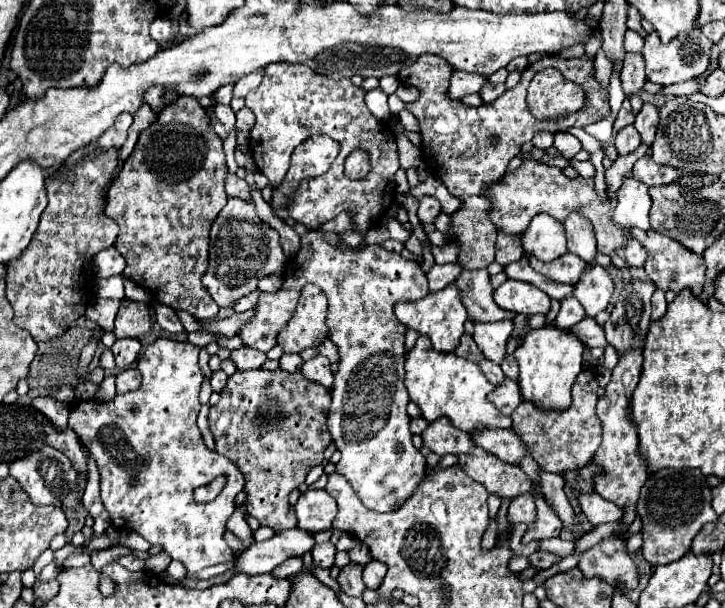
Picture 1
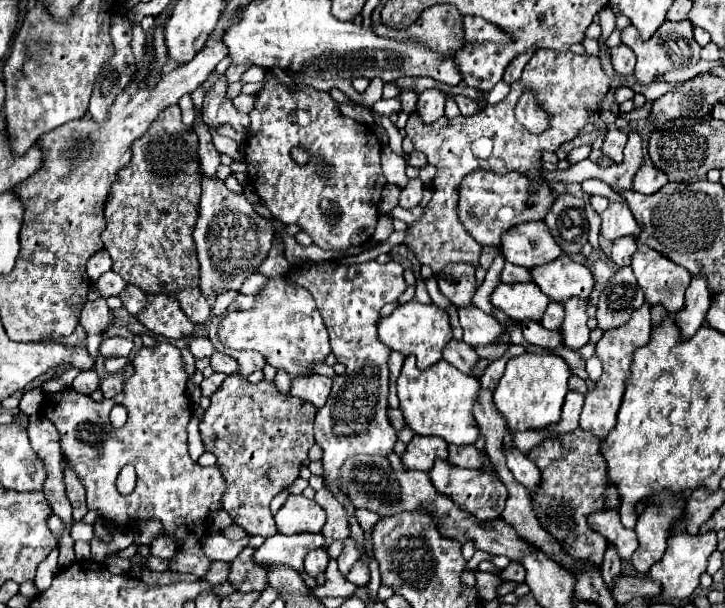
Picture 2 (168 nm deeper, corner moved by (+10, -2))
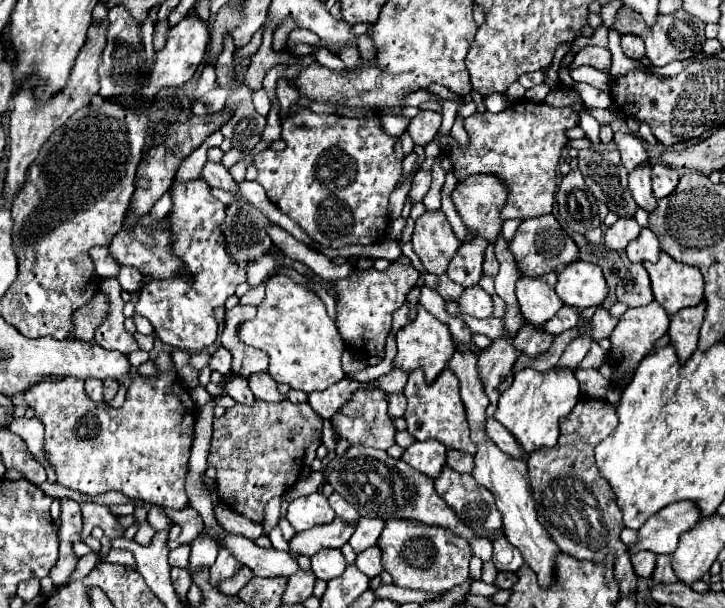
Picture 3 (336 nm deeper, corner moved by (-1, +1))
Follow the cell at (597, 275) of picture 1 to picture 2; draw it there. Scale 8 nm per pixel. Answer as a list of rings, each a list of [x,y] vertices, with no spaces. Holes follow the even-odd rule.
[[[567,300],[565,306],[565,320],[561,324],[563,346],[571,350],[579,350],[589,342],[589,328],[587,328],[587,308],[589,300]]]

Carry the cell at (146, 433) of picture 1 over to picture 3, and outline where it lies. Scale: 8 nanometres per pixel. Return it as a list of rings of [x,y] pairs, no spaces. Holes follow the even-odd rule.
[[[160,353],[154,365],[158,375],[132,377],[120,409],[94,403],[84,391],[84,381],[76,377],[44,379],[26,391],[26,405],[34,407],[46,427],[44,449],[60,485],[84,495],[120,491],[162,507],[188,507],[184,477],[198,407],[182,387],[168,353]],[[102,447],[106,447],[104,453]]]

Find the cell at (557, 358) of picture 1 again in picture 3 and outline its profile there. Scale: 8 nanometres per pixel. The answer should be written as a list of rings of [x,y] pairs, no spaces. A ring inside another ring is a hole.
[[[522,369],[514,375],[514,383],[500,395],[494,419],[498,419],[526,449],[526,453],[540,447],[554,447],[558,441],[560,417],[568,417],[580,397],[580,385],[572,369],[534,371]]]

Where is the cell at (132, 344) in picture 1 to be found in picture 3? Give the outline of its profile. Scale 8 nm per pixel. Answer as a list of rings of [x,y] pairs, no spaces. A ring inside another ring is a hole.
[[[108,277],[108,279],[102,279],[100,283],[100,291],[104,295],[108,295],[108,315],[106,319],[98,325],[96,329],[96,335],[94,335],[94,341],[104,347],[104,349],[114,349],[114,351],[120,351],[122,355],[130,355],[132,351],[138,351],[138,343],[136,339],[132,337],[132,333],[128,333],[124,329],[124,315],[122,315],[122,309],[124,309],[124,301],[120,297],[122,293],[122,285],[116,277]]]

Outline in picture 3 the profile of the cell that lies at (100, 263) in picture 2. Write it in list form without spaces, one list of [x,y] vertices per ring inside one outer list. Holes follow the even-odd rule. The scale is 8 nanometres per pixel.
[[[92,247],[92,249],[90,249],[90,259],[94,261],[96,273],[98,273],[100,277],[118,277],[120,265],[118,265],[116,259],[108,253],[108,247]]]

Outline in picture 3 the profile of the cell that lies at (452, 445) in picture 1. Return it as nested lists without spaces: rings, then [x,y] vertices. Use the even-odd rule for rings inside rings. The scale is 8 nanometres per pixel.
[[[416,441],[404,451],[402,459],[420,473],[428,477],[438,477],[446,463],[446,451],[448,449],[444,449],[444,445],[440,445],[438,441]]]

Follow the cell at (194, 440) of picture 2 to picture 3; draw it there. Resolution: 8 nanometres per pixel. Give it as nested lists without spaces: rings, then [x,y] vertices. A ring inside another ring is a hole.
[[[220,545],[218,559],[216,559],[216,563],[210,567],[210,579],[208,579],[210,585],[212,585],[214,589],[218,589],[220,581],[230,579],[240,567],[242,567],[240,561],[236,561],[236,559],[232,557],[232,553],[228,553],[228,549],[226,549],[224,545]]]

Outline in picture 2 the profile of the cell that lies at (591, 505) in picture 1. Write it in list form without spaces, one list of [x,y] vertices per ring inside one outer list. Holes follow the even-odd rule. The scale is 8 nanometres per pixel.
[[[605,510],[589,516],[589,526],[597,530],[601,536],[605,536],[617,548],[621,560],[631,560],[633,552],[639,546],[637,534],[619,522],[617,510]]]

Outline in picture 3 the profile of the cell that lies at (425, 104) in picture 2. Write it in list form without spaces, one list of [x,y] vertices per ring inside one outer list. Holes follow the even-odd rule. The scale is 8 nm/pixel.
[[[420,111],[408,125],[408,133],[416,145],[428,145],[442,125],[442,115],[436,111]]]

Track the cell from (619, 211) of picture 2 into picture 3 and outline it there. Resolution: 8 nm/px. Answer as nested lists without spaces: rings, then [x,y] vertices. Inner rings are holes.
[[[618,217],[618,221],[604,233],[604,243],[612,251],[622,251],[626,245],[640,235],[640,225],[634,217]]]

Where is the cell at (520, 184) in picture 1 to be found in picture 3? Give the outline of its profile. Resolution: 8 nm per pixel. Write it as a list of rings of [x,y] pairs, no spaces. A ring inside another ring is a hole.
[[[486,173],[472,175],[456,185],[456,189],[452,193],[452,201],[456,205],[458,215],[462,217],[466,227],[476,233],[476,237],[488,239],[490,243],[496,241],[496,237],[500,235],[502,225],[504,225],[504,219],[500,217],[500,209],[504,209],[504,201],[508,201],[508,185],[504,185],[504,181],[500,181],[498,177],[486,175]]]

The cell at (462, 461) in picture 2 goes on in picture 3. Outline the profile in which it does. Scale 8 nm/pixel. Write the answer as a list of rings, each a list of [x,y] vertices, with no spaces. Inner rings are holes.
[[[456,449],[446,453],[446,463],[458,473],[472,473],[474,469],[474,457],[470,453],[456,453]]]

